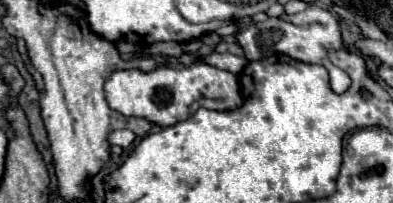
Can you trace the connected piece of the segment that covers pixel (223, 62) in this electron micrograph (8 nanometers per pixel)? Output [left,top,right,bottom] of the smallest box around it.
[204,52,248,74]

